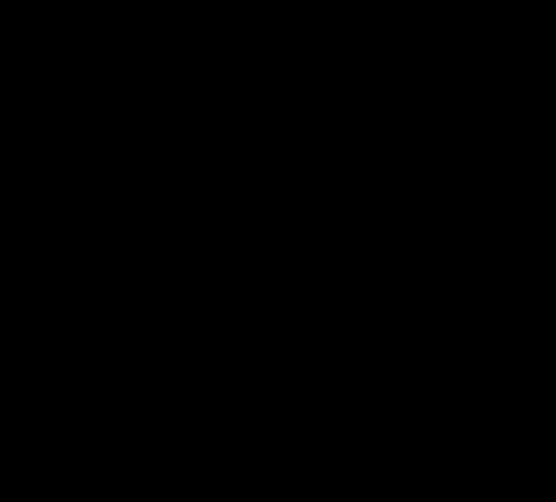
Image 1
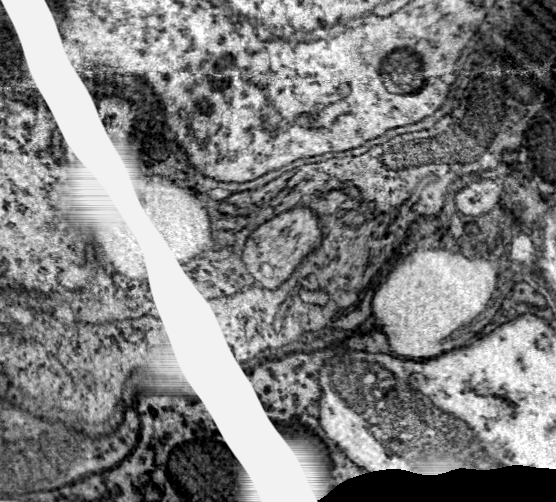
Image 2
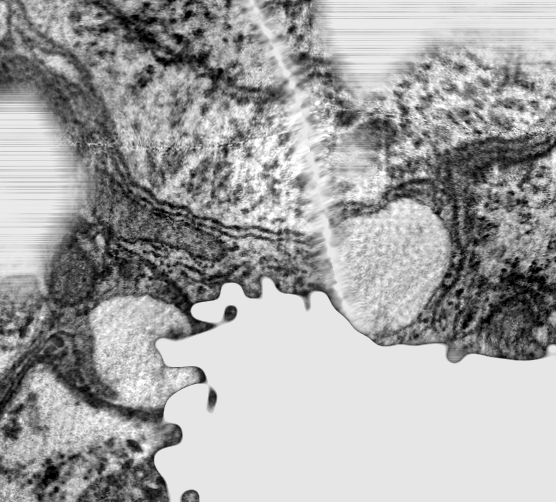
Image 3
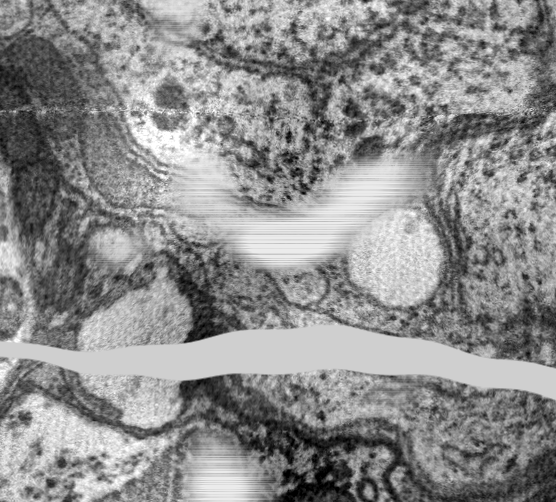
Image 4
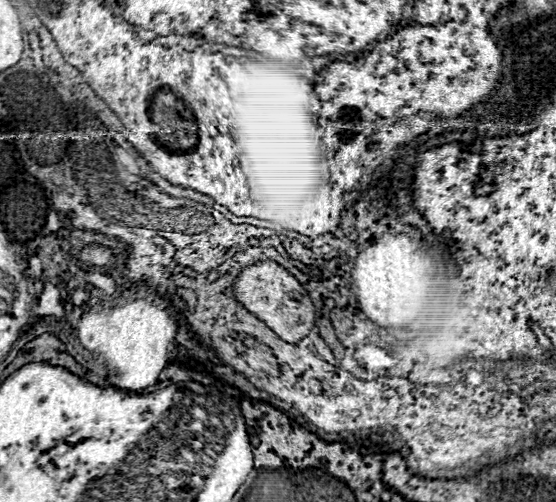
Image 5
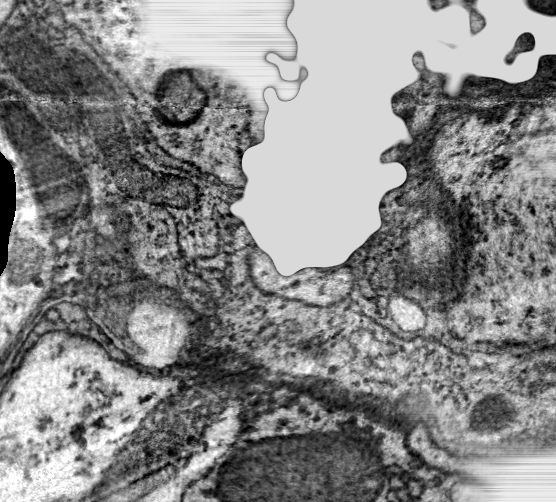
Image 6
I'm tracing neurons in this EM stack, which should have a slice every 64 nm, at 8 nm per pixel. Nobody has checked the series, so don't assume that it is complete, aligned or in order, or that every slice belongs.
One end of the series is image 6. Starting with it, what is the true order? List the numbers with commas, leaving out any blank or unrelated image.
6, 5, 2, 4, 3

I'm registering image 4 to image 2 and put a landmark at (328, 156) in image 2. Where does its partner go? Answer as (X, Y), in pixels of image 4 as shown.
(248, 203)

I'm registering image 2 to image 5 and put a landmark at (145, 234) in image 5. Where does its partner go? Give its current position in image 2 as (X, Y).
(448, 173)

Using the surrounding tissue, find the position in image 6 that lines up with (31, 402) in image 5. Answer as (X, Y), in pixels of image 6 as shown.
(61, 371)

